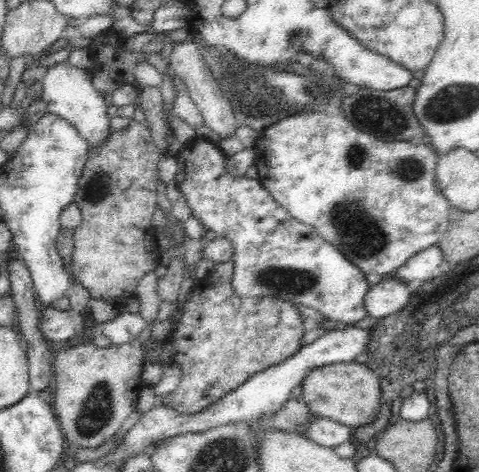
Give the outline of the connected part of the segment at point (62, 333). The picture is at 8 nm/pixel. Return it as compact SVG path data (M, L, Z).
M48 308L48 310L45 309L42 312L38 328L46 340L62 342L68 340L68 338L72 338L74 334L80 335L82 333L82 329L85 328L85 316L77 314L70 309L57 310L54 308Z

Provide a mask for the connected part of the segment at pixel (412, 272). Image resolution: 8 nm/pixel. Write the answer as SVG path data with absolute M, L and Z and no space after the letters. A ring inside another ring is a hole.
M436 246L420 252L418 255L408 259L404 265L397 268L394 277L408 285L409 292L414 292L419 286L428 280L441 276L440 264L443 262L443 253Z

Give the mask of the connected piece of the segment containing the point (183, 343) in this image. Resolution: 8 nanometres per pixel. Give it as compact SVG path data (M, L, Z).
M232 261L216 263L203 279L196 280L193 294L185 304L186 310L182 314L182 320L173 332L172 339L176 352L172 361L179 364L182 376L178 388L163 397L161 404L173 408L180 414L196 414L208 408L218 398L226 396L228 392L246 382L253 374L262 372L268 366L278 364L298 352L302 346L300 340L309 328L308 322L301 316L294 303L270 296L240 299L231 292L232 272L234 272Z

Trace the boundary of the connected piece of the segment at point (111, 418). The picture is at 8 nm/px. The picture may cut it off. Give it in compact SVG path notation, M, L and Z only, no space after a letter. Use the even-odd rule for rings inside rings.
M137 338L128 344L110 345L106 348L88 342L53 354L53 411L57 415L63 436L70 444L80 448L96 448L116 436L128 414L136 409L138 394L144 386L140 374L143 357L144 349L140 347Z

